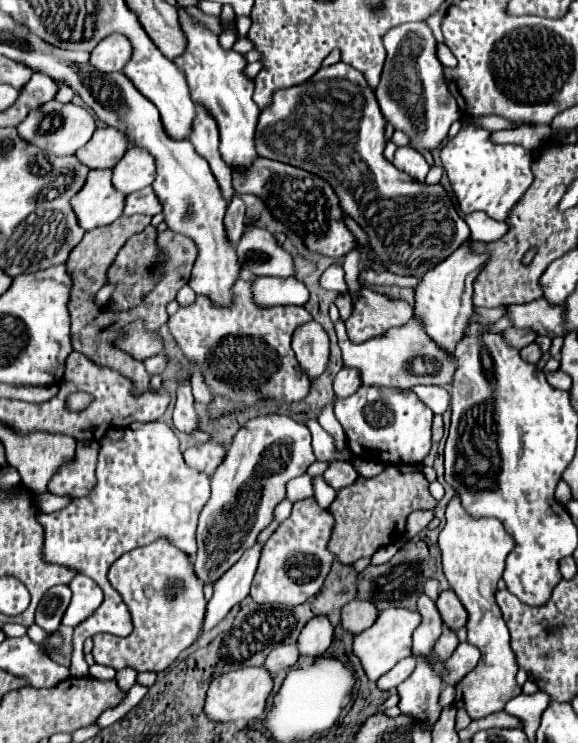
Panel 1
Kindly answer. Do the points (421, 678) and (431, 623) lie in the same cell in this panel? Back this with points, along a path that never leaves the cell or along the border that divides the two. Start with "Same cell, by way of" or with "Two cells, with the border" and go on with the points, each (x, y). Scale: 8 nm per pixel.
Two cells, with the border (418, 659), (425, 660), (425, 662), (429, 664), (429, 666), (433, 668), (435, 672), (437, 672), (437, 676), (439, 676), (439, 678), (442, 679)

